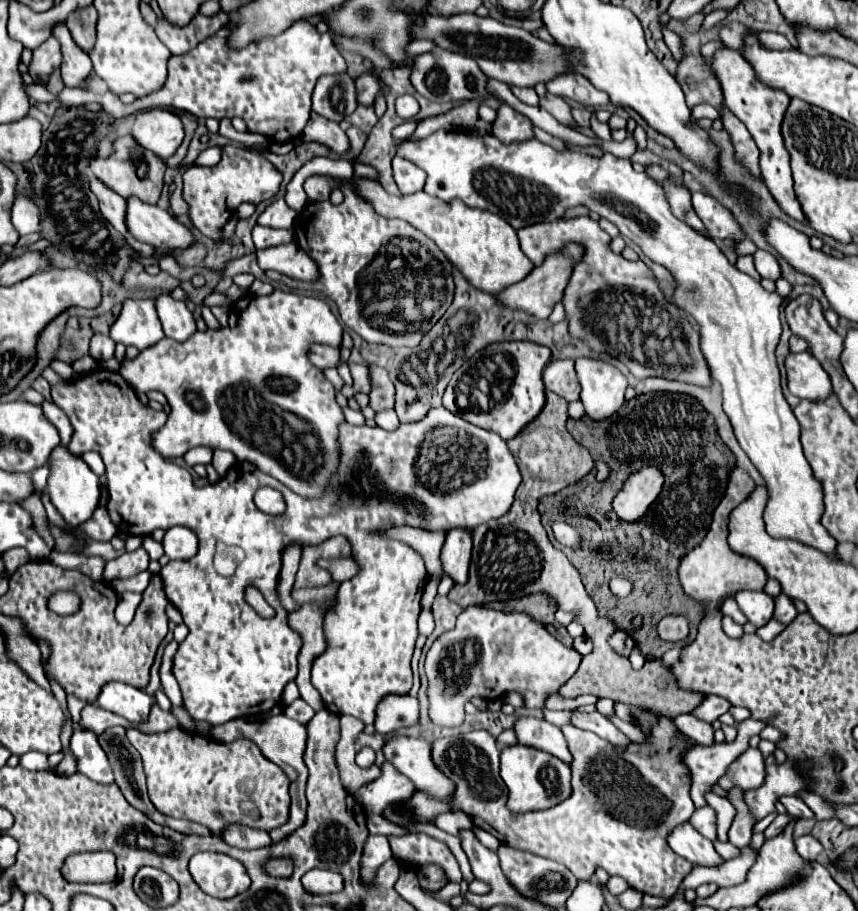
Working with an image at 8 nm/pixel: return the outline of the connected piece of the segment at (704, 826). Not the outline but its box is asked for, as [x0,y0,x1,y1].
[690,808,716,840]

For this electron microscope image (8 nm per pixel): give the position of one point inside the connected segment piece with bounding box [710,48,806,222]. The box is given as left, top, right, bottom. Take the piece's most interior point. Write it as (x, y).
(762, 110)

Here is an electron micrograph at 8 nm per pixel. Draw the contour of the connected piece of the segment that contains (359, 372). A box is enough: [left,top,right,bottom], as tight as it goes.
[342,364,370,399]

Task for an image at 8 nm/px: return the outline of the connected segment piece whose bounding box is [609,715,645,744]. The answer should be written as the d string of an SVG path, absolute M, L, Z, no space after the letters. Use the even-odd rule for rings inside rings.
M612 715L610 721L633 742L642 744L645 742L645 736L637 727L620 720L616 715Z

